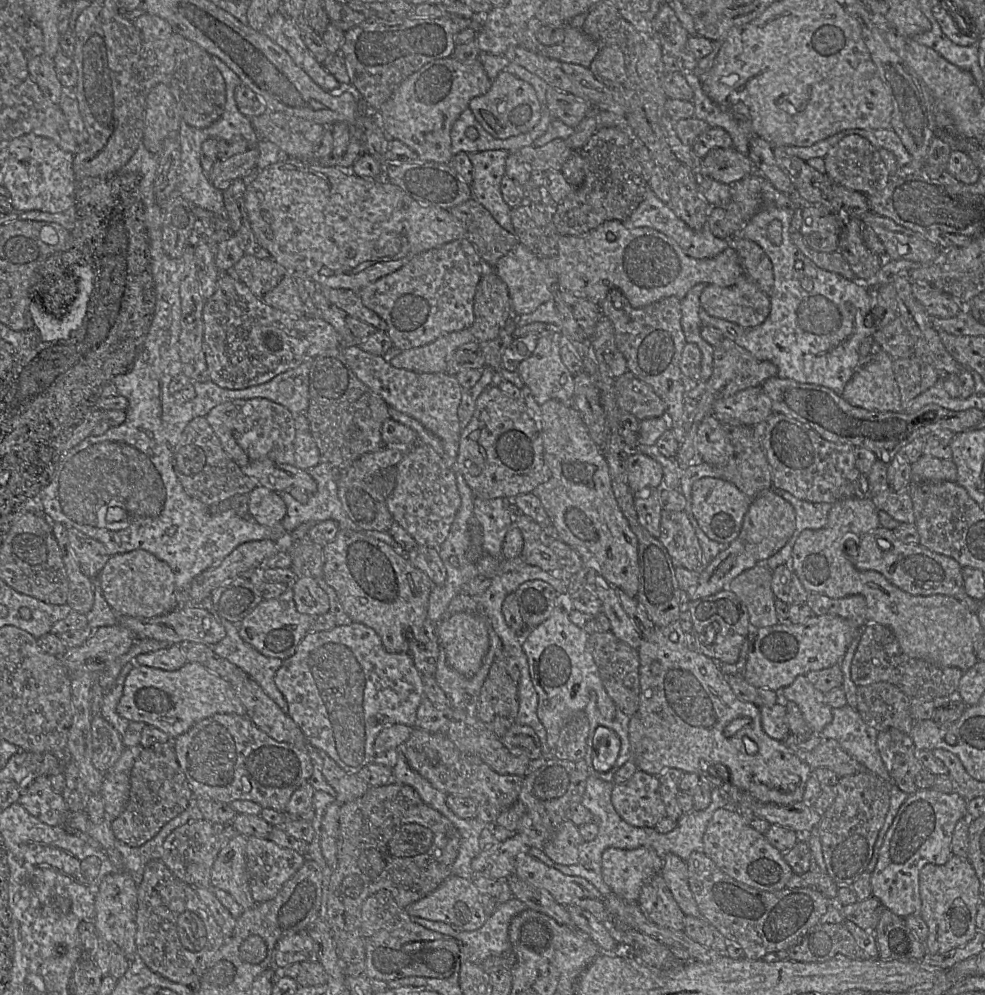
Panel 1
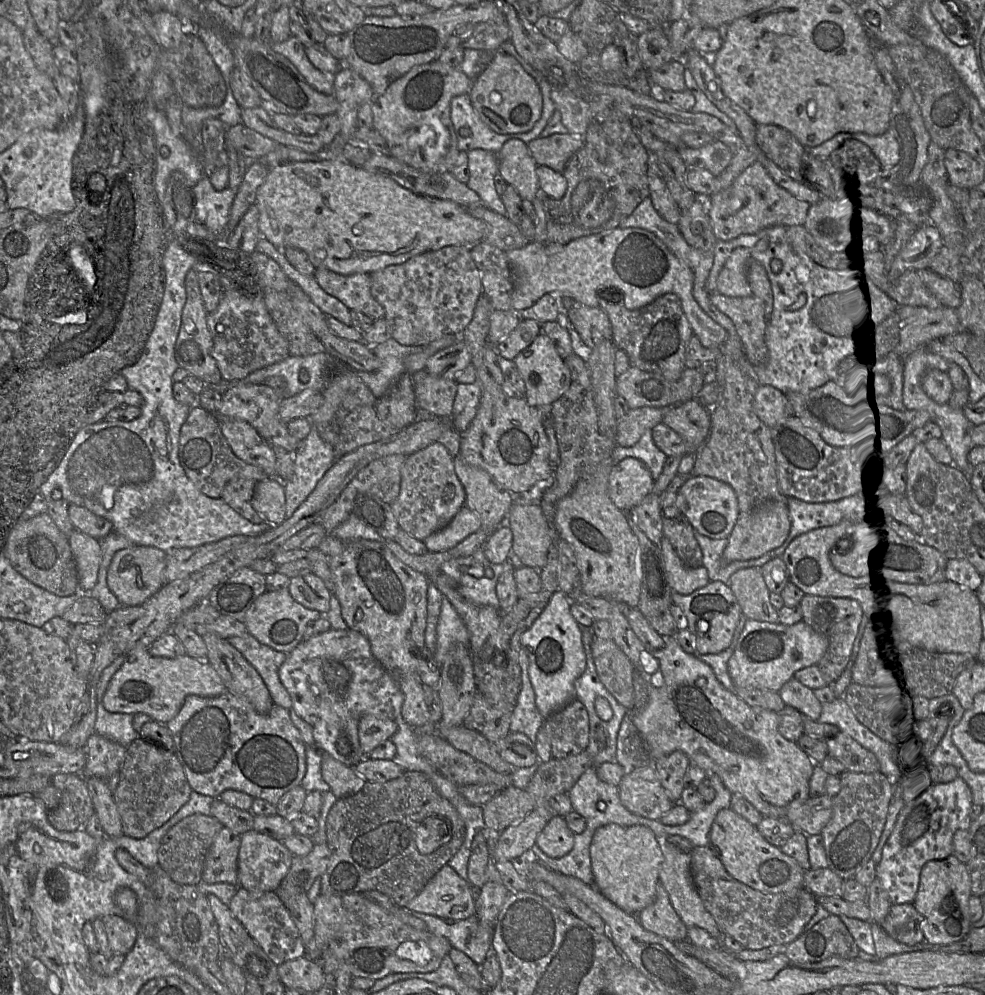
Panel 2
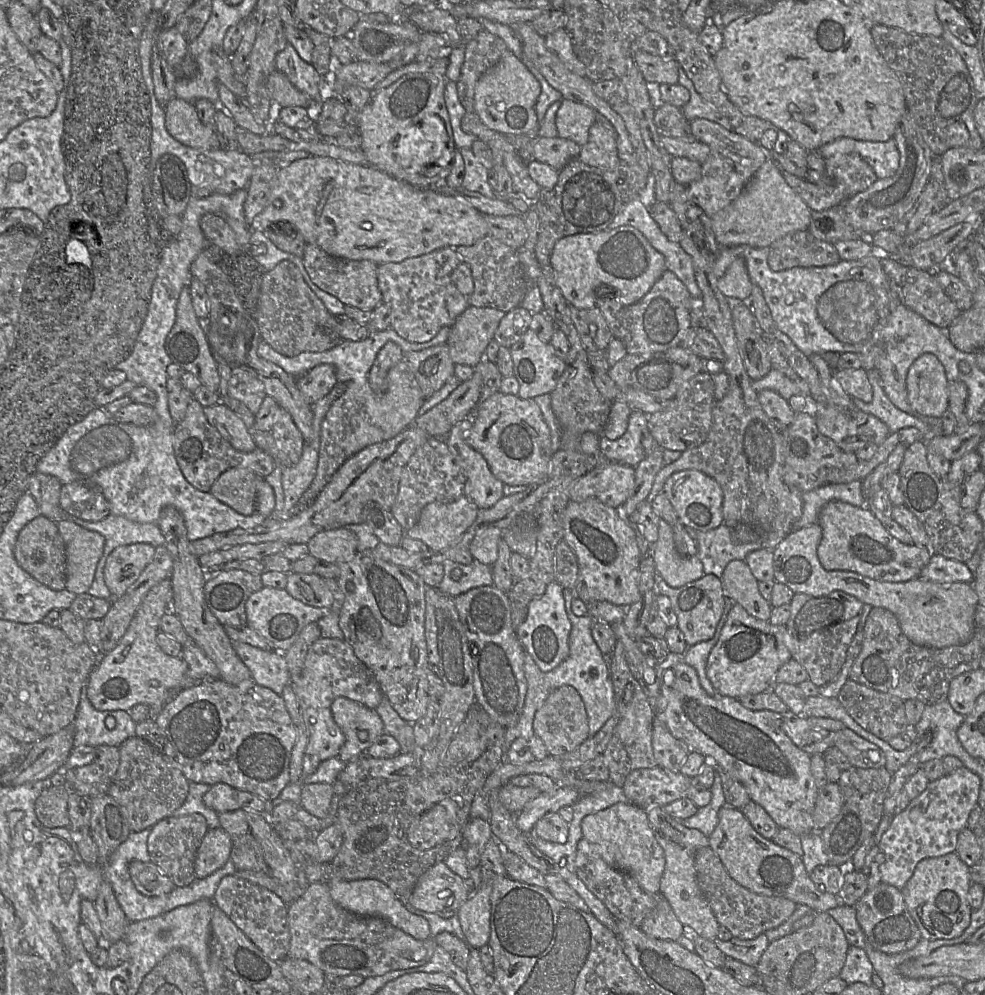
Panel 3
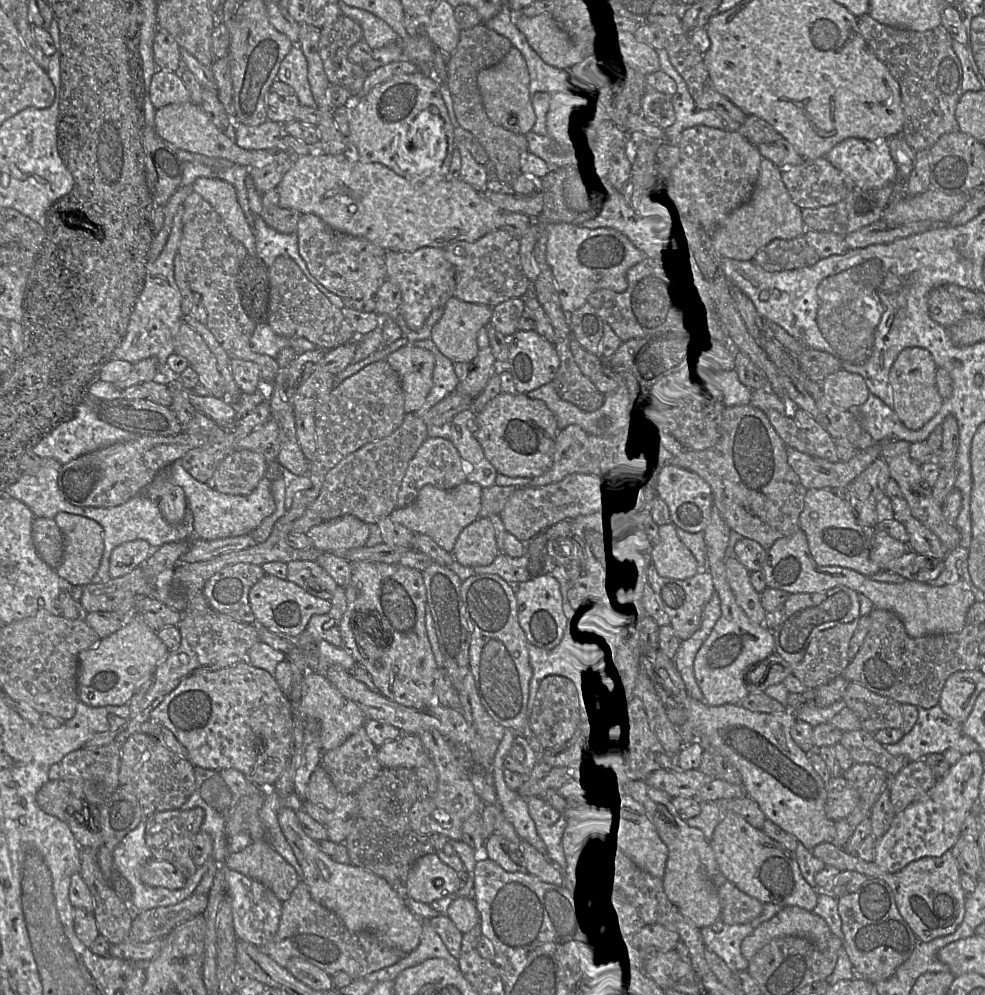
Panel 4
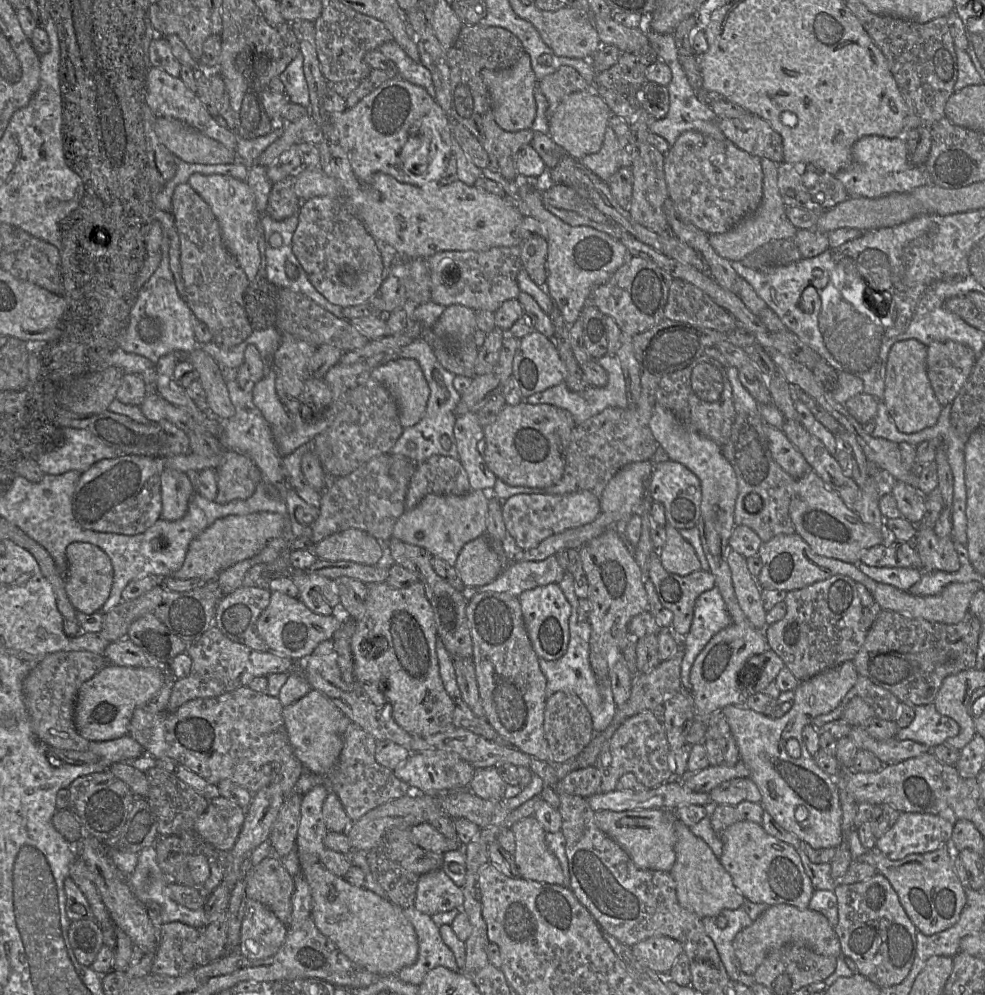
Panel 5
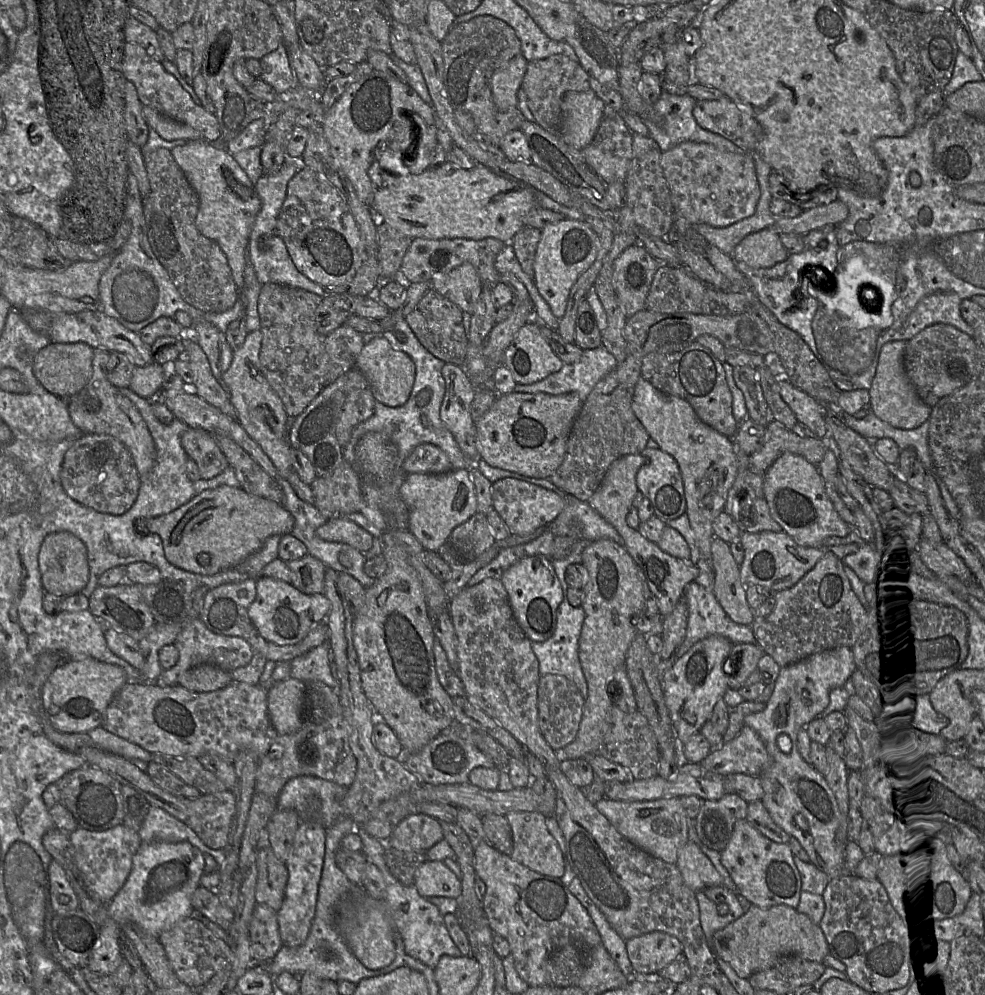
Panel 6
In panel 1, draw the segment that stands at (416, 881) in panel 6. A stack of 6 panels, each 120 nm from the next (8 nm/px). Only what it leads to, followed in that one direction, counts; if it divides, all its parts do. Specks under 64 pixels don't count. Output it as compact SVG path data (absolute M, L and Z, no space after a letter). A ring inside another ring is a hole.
M454 874L447 877L433 892L409 905L406 910L411 917L444 922L458 931L477 930L485 924L488 917L476 885Z

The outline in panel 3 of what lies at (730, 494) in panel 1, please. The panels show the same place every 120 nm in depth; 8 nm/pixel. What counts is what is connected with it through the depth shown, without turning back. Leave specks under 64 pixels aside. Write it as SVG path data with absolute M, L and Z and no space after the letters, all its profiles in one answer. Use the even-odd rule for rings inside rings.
M683 470L672 474L665 482L663 493L677 513L679 521L698 532L706 532L724 524L723 491L711 477L697 470Z

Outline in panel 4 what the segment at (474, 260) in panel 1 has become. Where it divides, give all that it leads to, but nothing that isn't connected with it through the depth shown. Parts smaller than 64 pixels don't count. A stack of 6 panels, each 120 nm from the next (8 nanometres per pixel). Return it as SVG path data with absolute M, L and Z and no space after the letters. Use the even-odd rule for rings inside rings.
M431 247L420 248L412 253L386 252L387 280L396 284L402 295L399 307L407 327L419 330L436 308L443 308L453 297L455 290L455 269L445 258L445 251Z

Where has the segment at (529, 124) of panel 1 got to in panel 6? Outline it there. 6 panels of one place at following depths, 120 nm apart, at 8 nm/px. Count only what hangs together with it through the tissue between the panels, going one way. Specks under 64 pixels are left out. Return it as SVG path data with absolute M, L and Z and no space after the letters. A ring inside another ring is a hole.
M519 53L498 69L491 78L492 99L500 111L517 106L517 93L521 87L528 61Z

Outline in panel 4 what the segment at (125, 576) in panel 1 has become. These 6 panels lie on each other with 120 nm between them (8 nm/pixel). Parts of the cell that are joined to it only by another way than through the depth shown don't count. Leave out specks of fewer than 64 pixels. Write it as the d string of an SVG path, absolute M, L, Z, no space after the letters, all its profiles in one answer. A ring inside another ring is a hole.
M135 540L116 547L110 556L109 575L118 579L140 567L152 554L154 548L147 541Z

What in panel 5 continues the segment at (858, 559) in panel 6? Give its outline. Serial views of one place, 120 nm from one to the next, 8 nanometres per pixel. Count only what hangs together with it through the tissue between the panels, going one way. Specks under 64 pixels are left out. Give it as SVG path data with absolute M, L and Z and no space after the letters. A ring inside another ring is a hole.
M854 563L859 571L870 579L884 584L889 584L900 590L908 591L923 574L923 570L912 568L877 567L863 563Z

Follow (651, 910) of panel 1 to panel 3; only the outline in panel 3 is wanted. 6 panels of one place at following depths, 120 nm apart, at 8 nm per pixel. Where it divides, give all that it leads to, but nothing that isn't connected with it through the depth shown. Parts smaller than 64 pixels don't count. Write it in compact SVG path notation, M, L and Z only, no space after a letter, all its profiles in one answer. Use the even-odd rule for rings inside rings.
M663 897L643 920L640 929L650 937L669 941L678 941L685 933L685 927L675 916L669 902Z

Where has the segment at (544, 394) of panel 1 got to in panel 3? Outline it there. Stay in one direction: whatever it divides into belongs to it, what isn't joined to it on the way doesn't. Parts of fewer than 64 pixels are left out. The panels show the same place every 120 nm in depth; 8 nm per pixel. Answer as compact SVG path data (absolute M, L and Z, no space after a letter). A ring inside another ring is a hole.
M529 329L509 350L513 361L513 377L519 384L518 397L534 399L551 394L566 368L553 347Z

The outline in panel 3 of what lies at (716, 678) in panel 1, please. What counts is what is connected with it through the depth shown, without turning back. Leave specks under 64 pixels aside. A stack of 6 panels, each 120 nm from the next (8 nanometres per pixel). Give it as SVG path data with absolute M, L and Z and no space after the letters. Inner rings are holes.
M670 652L667 659L659 665L653 665L653 669L657 672L671 669L674 672L671 686L659 683L657 713L661 713L661 720L676 739L742 783L750 799L759 804L778 827L799 836L817 832L813 810L819 789L811 772L810 755L797 747L783 731L783 715L767 710L751 711L732 697L709 696L702 688L696 670L681 655Z

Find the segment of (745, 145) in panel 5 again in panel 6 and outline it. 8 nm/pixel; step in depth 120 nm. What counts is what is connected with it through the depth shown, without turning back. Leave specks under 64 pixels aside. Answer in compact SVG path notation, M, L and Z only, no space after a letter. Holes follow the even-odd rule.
M724 95L716 100L696 100L691 113L701 128L728 139L746 153L754 153L763 138L762 126Z

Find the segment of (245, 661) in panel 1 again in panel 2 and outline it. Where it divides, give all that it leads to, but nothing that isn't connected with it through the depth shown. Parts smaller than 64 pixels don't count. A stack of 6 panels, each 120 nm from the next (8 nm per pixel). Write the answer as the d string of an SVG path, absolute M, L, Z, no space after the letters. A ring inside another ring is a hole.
M246 633L227 638L245 659L255 668L264 681L274 704L286 709L292 708L291 697L279 678L279 668L288 653L277 651L262 644L254 636Z

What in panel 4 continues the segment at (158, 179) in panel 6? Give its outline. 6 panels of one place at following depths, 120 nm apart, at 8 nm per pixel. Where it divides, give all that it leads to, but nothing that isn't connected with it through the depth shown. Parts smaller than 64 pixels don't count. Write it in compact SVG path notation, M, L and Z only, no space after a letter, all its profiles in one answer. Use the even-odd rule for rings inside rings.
M192 192L185 199L183 205L183 232L177 254L180 254L181 264L182 267L184 267L186 278L192 292L200 295L207 311L207 321L205 325L215 337L230 363L233 361L251 362L258 366L261 380L265 383L272 383L280 369L279 365L275 359L267 355L257 354L251 350L250 341L256 325L245 316L245 311L243 310L240 299L237 277L248 252L243 244L229 234L220 216L200 195Z

